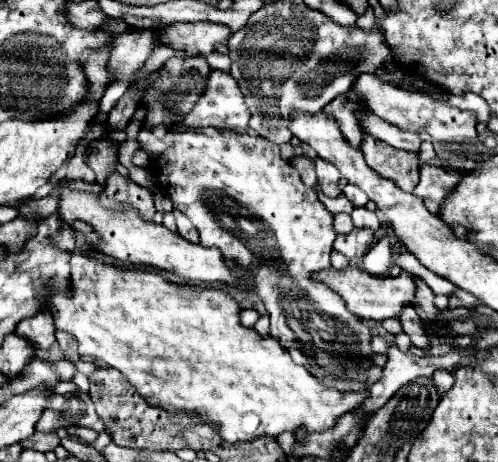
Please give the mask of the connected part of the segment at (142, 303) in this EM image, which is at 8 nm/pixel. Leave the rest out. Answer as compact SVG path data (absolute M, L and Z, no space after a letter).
M70 254L70 286L68 288L54 288L54 286L40 286L36 288L36 298L38 300L46 300L46 312L52 314L54 318L54 326L58 330L64 330L64 332L70 332L76 340L78 340L78 348L80 348L80 356L84 358L94 358L94 360L100 360L108 366L114 366L118 368L132 384L134 388L144 396L144 398L152 398L152 402L158 402L158 404L164 404L164 406L172 406L176 410L190 410L190 412L196 412L200 420L204 422L214 422L220 426L220 436L228 442L240 442L240 440L254 440L256 436L278 436L280 432L294 432L298 426L304 426L308 432L324 432L328 428L332 428L336 424L336 420L348 412L348 410L356 410L362 400L366 398L366 392L338 392L334 388L326 388L322 386L306 368L302 366L296 366L288 354L288 350L278 342L278 338L272 338L272 336L262 336L258 334L254 328L246 328L242 326L240 322L240 306L238 302L226 294L224 290L216 290L216 288L210 288L210 290L198 290L196 286L186 286L186 284L174 284L174 282L168 282L164 280L160 274L154 274L154 272L144 272L144 270L136 270L136 268L124 268L124 266L114 266L114 264L106 264L106 262L100 262L96 258L90 258L90 256L80 256L80 254Z

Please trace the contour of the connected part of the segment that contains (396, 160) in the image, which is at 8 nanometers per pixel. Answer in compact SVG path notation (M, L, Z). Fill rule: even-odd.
M368 134L364 136L360 148L364 152L366 162L372 164L378 174L400 184L404 192L414 190L414 186L418 184L418 154L398 150Z

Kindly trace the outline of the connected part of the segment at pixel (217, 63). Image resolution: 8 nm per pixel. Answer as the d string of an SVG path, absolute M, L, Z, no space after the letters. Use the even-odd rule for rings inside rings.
M214 51L206 56L207 62L212 69L229 72L231 60L228 55Z

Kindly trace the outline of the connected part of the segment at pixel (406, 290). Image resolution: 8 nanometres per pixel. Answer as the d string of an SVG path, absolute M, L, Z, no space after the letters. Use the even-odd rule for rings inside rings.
M328 268L324 272L316 274L318 280L324 280L334 292L338 292L348 310L354 312L356 316L360 316L362 320L386 320L386 318L396 318L400 316L400 312L408 306L414 304L416 298L416 280L414 274L402 270L400 276L390 278L390 276L372 276L366 270L360 268L344 268L344 270L336 270L336 268Z

